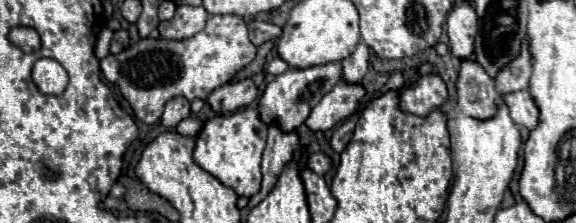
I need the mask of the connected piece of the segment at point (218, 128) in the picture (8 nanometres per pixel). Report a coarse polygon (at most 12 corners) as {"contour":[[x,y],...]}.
{"contour":[[256,108],[206,120],[194,162],[238,196],[262,188]]}

